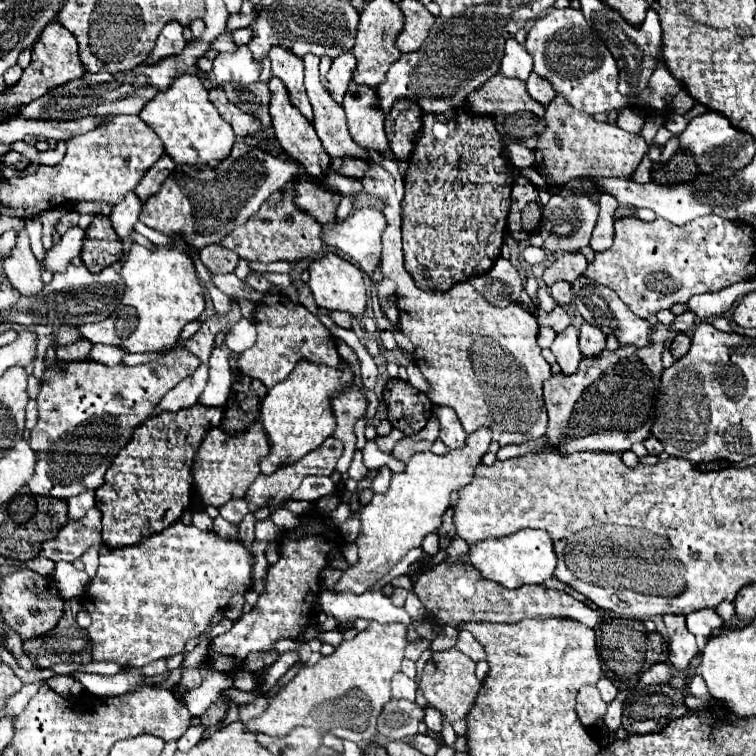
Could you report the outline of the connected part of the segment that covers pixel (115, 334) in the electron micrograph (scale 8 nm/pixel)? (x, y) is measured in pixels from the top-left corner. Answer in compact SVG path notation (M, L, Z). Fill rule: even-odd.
M183 234L171 236L171 248L165 248L165 246L145 248L145 246L133 244L129 254L121 260L121 268L119 268L119 274L125 280L125 294L121 298L119 308L103 322L79 326L77 328L79 334L85 336L87 340L91 340L93 344L101 342L101 344L125 346L129 352L159 352L163 348L175 346L183 326L189 324L191 320L197 320L205 308L205 290L199 282L199 276L195 270L195 260L193 260L191 252L195 252L195 248L189 248L185 244Z

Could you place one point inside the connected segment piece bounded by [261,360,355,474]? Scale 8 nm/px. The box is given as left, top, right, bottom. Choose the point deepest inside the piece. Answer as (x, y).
(296, 413)

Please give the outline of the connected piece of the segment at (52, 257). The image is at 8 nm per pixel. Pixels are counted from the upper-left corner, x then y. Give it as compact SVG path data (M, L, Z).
M71 228L69 232L63 234L59 244L53 244L51 250L45 252L43 256L43 268L49 272L65 272L67 266L75 256L81 252L81 242L83 242L85 232L81 228Z

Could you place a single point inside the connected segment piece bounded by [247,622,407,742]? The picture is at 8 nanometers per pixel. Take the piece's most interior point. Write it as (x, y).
(343, 694)

